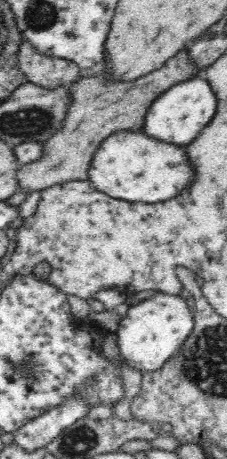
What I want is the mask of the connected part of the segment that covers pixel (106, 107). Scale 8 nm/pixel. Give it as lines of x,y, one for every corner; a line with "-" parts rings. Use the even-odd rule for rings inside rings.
181,49
177,56
167,60
163,68
153,70
151,74
133,82
105,83
103,75
97,73
87,78
80,77
71,87
67,87
69,106
61,128
42,143
39,160
21,165
17,170
19,192
27,196
58,184
87,179
91,160
102,140
119,131
142,130
149,107
156,98
173,85
198,76
185,50

